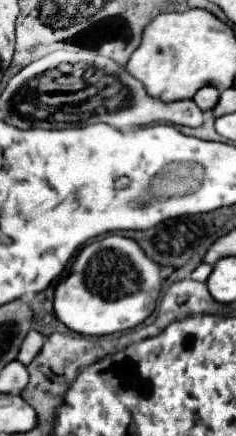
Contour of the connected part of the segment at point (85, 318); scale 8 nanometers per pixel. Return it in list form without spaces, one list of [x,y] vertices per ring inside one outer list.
[[[108,235],[86,245],[68,277],[58,281],[54,289],[54,313],[70,329],[80,335],[100,337],[112,335],[140,325],[152,311],[162,287],[160,265],[150,261],[134,239]]]

